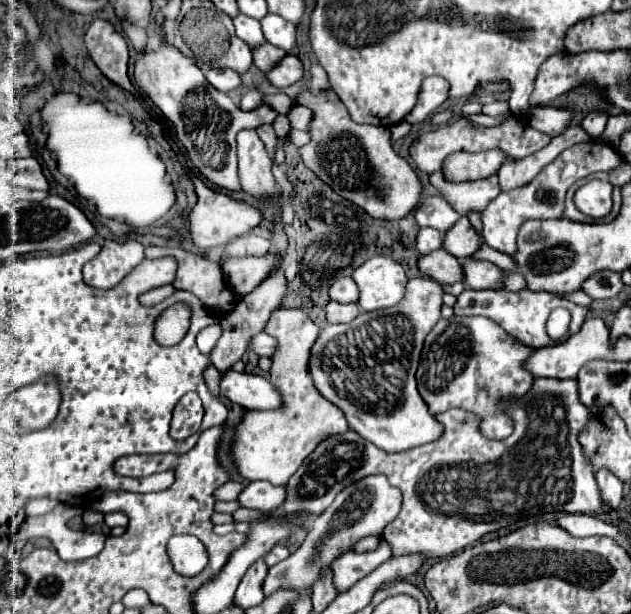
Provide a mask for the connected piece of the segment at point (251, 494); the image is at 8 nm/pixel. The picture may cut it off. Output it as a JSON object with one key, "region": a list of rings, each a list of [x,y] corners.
{"region":[[[252,481],[240,491],[238,503],[246,509],[258,509],[262,513],[268,513],[276,511],[282,505],[284,495],[286,495],[284,487],[276,487],[264,481]]]}

